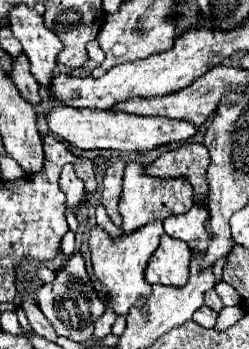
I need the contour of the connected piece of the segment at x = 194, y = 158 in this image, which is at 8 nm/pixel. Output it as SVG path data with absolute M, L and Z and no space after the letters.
M186 143L160 155L148 167L148 175L164 179L184 175L194 185L194 201L204 201L208 197L208 183L206 183L208 163L210 155L202 143Z

